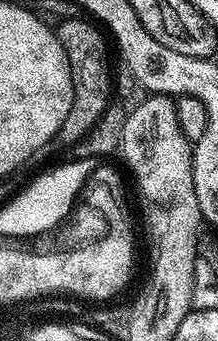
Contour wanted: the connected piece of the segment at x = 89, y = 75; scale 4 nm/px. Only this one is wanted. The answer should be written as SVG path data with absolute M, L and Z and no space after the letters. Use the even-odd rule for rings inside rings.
M85 17L60 20L56 24L55 30L59 45L63 45L63 49L67 53L73 82L71 109L67 109L67 117L63 117L63 125L59 125L55 143L56 146L72 148L101 120L101 114L109 108L111 102L109 94L113 91L113 79L109 76L111 47L102 28L96 22Z

